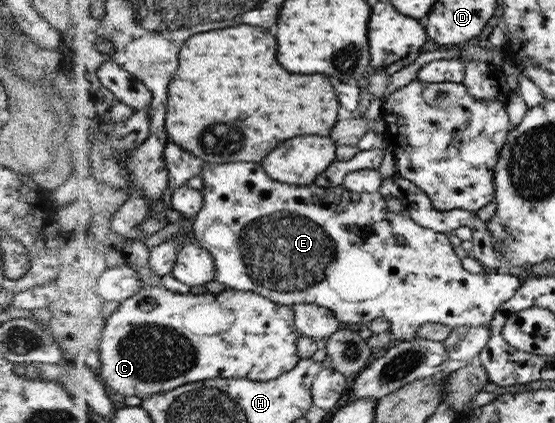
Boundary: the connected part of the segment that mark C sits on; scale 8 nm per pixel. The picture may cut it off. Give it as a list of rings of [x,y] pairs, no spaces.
[[[163,285],[158,287],[145,286],[135,297],[121,303],[121,306],[108,319],[108,325],[104,330],[101,352],[96,356],[95,364],[100,377],[110,389],[120,395],[136,395],[143,400],[159,393],[178,389],[186,384],[197,381],[212,380],[216,378],[248,378],[254,381],[272,381],[290,373],[302,360],[299,355],[299,343],[303,334],[296,320],[296,311],[292,306],[282,305],[252,291],[237,291],[225,289],[220,293],[206,293],[205,295],[194,295],[194,293],[180,293],[168,291]]]

